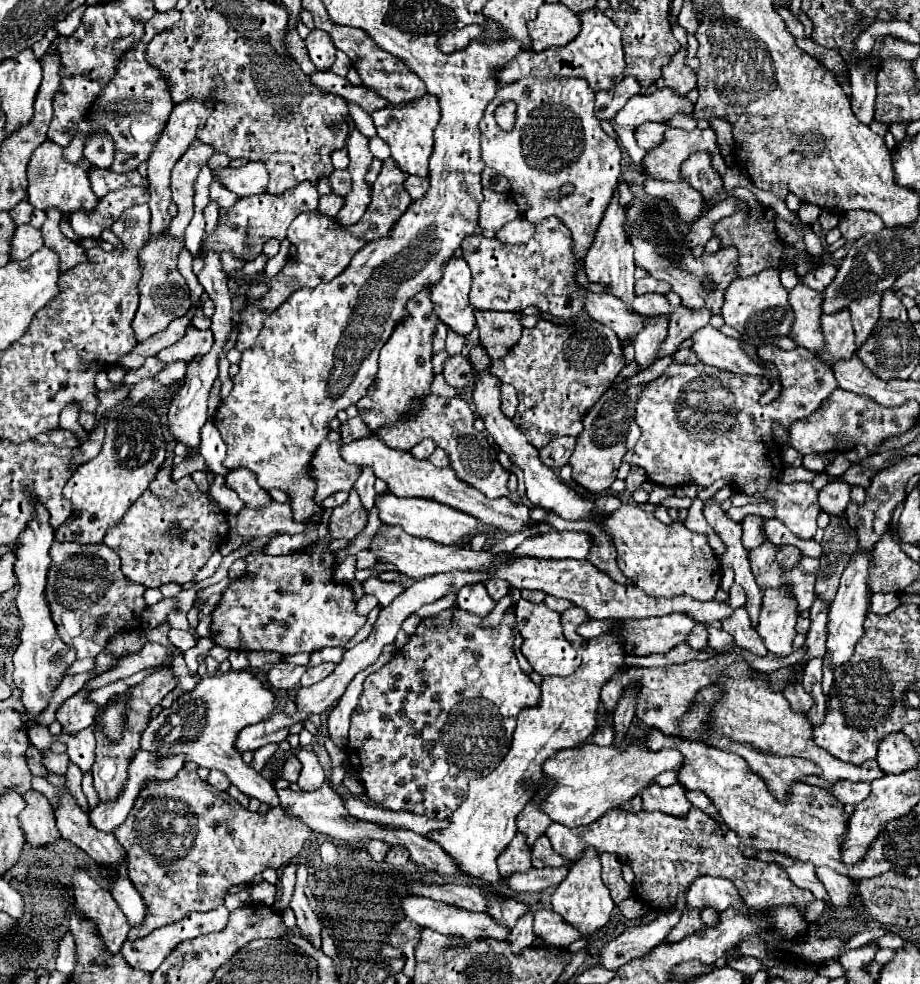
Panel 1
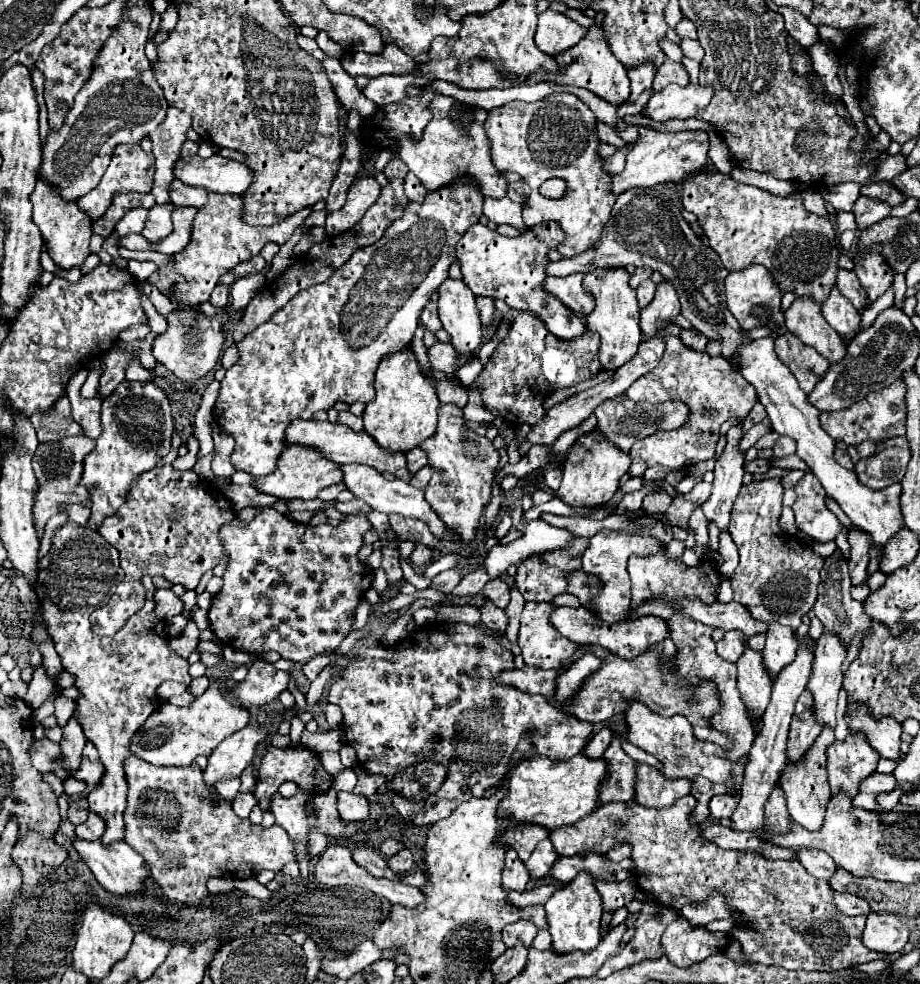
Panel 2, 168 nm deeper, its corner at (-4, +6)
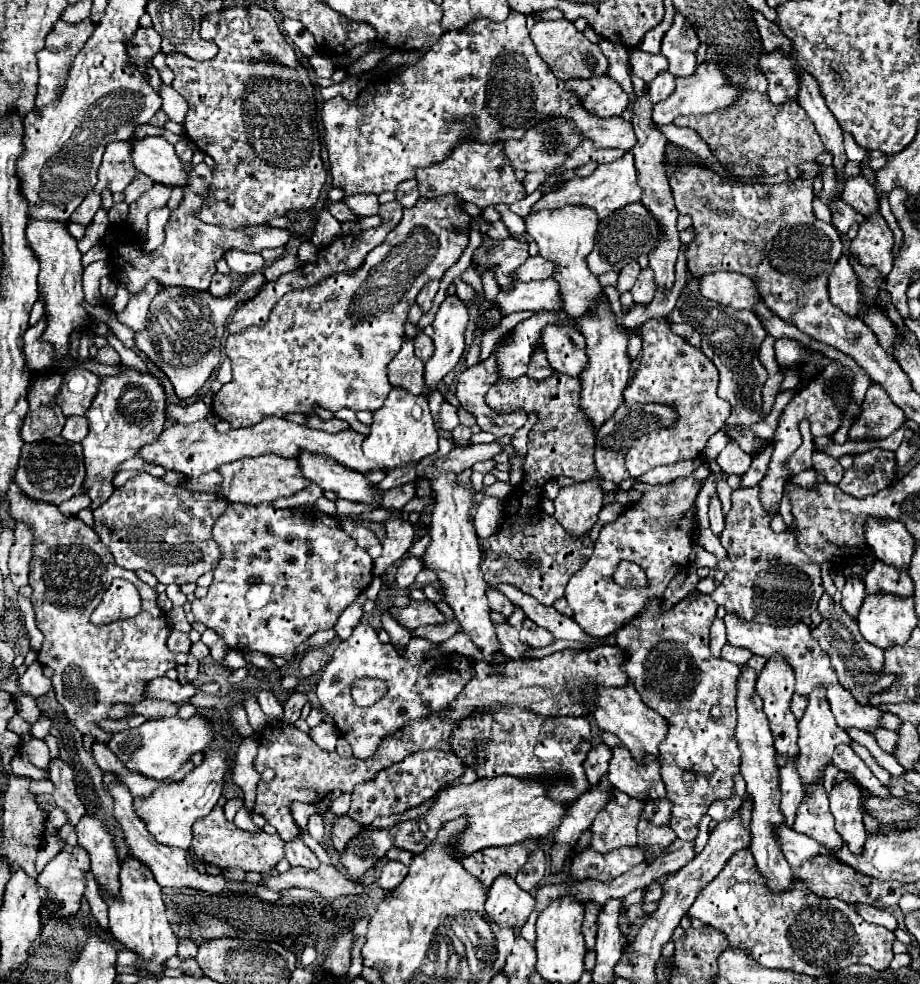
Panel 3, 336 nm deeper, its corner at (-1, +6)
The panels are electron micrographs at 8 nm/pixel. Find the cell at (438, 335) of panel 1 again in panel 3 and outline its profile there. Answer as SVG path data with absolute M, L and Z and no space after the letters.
M430 281L430 285L426 285L426 287L418 293L416 303L420 305L420 309L422 309L424 313L432 307L432 299L434 299L434 295L436 295L436 291L438 291L438 283L440 283L440 281Z

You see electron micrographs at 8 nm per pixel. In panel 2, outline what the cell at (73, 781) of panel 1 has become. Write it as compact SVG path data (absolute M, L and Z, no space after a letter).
M83 797L83 799L77 799L77 801L73 801L73 803L69 805L67 817L71 819L73 825L83 823L83 821L87 819L87 815L89 815L89 809L87 809L87 799L85 799L85 797Z

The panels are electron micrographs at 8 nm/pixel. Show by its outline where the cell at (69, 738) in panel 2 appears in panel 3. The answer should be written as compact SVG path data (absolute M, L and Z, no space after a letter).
M54 759L50 763L50 781L54 783L52 797L56 801L56 807L66 813L66 823L76 827L80 817L86 813L84 805L76 797L76 785L74 785L74 771L62 761Z

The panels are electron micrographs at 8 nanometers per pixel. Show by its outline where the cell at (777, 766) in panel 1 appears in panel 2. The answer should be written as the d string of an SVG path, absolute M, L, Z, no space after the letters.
M824 727L815 740L815 745L807 751L807 757L803 757L803 761L799 761L799 765L785 765L785 769L779 777L779 783L777 783L779 789L785 793L787 809L791 813L791 817L809 831L817 831L819 825L823 825L825 807L827 807L829 797L831 797L831 789L829 789L829 781L827 781L827 755L825 755L825 749L833 741L835 741L834 730Z

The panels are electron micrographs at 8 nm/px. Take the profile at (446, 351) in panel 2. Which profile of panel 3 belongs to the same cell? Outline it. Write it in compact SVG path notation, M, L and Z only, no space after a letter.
M418 333L414 337L414 353L416 353L416 357L420 357L422 361L428 361L432 357L432 351L434 351L432 339L426 333Z

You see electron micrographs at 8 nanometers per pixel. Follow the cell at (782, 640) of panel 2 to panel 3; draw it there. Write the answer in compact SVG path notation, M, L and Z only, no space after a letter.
M772 657L770 661L766 661L764 671L758 675L756 681L756 691L764 701L764 713L770 721L770 729L774 735L774 745L776 745L776 765L784 767L788 761L798 757L798 727L796 727L796 717L790 711L790 699L794 695L794 673L792 669L788 669L788 663L780 657Z

